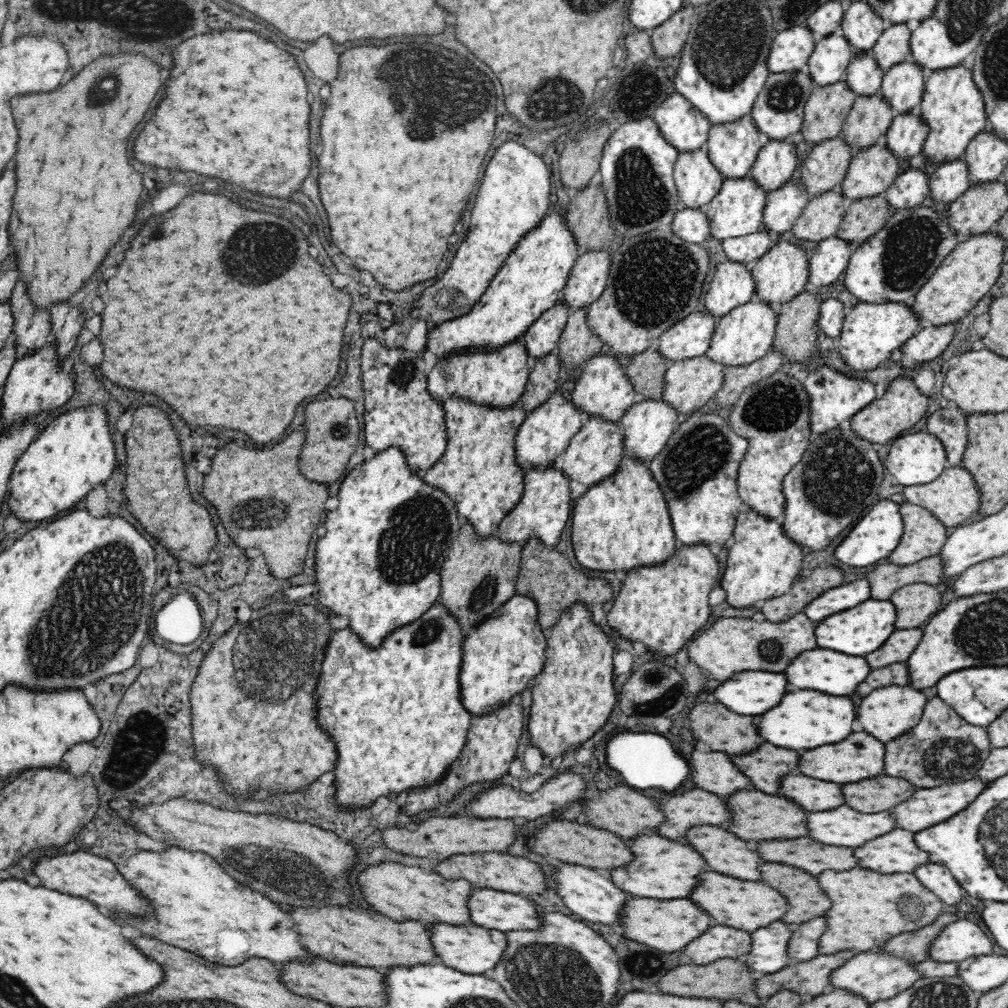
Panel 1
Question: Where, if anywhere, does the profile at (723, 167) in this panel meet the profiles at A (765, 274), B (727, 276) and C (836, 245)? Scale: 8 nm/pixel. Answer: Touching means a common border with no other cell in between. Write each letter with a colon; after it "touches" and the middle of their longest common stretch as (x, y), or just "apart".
A: apart
B: apart
C: apart

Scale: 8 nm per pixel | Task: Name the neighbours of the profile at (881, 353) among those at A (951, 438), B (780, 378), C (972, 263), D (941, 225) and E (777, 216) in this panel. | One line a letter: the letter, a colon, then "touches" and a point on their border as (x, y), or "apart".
A: apart
B: apart
C: touches (916, 316)
D: touches (884, 302)
E: apart

